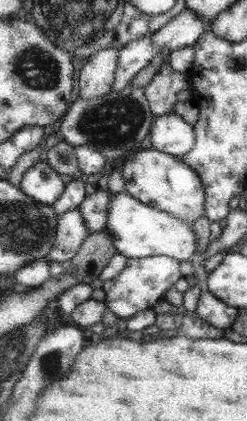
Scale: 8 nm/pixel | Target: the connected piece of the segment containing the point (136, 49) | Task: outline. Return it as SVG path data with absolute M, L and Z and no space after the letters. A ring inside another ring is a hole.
M153 35L139 40L131 40L119 49L117 78L113 85L114 92L122 92L131 86L131 80L155 58L158 50L153 42Z

